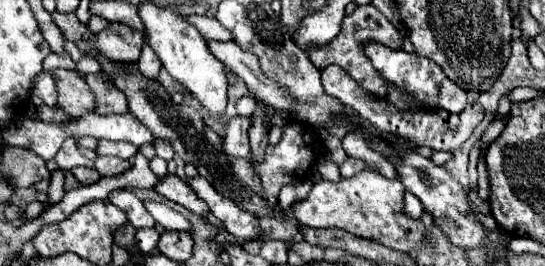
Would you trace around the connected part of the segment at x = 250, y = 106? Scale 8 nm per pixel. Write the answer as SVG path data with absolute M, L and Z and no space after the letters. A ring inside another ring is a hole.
M252 96L240 98L240 102L236 104L236 108L238 108L238 114L240 114L240 116L252 115L256 109L255 102L256 100ZM244 100L246 100L246 104L244 104Z

